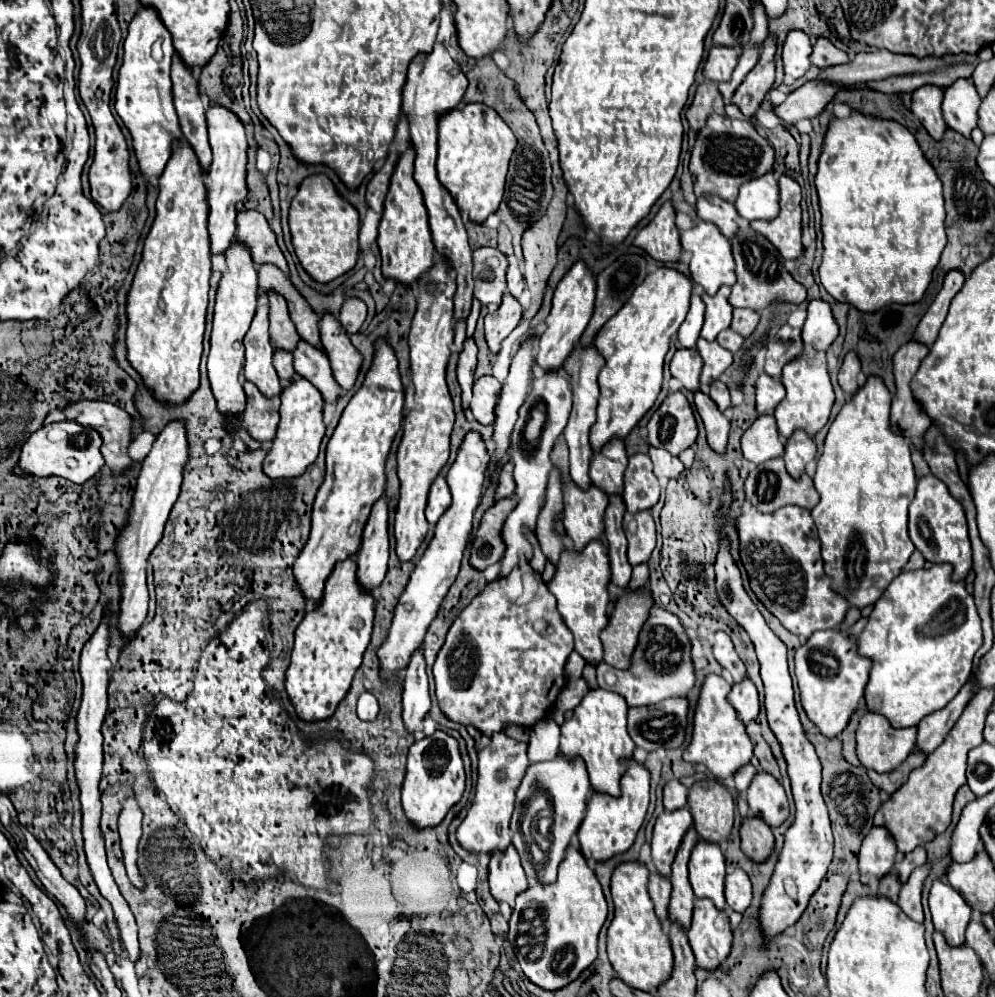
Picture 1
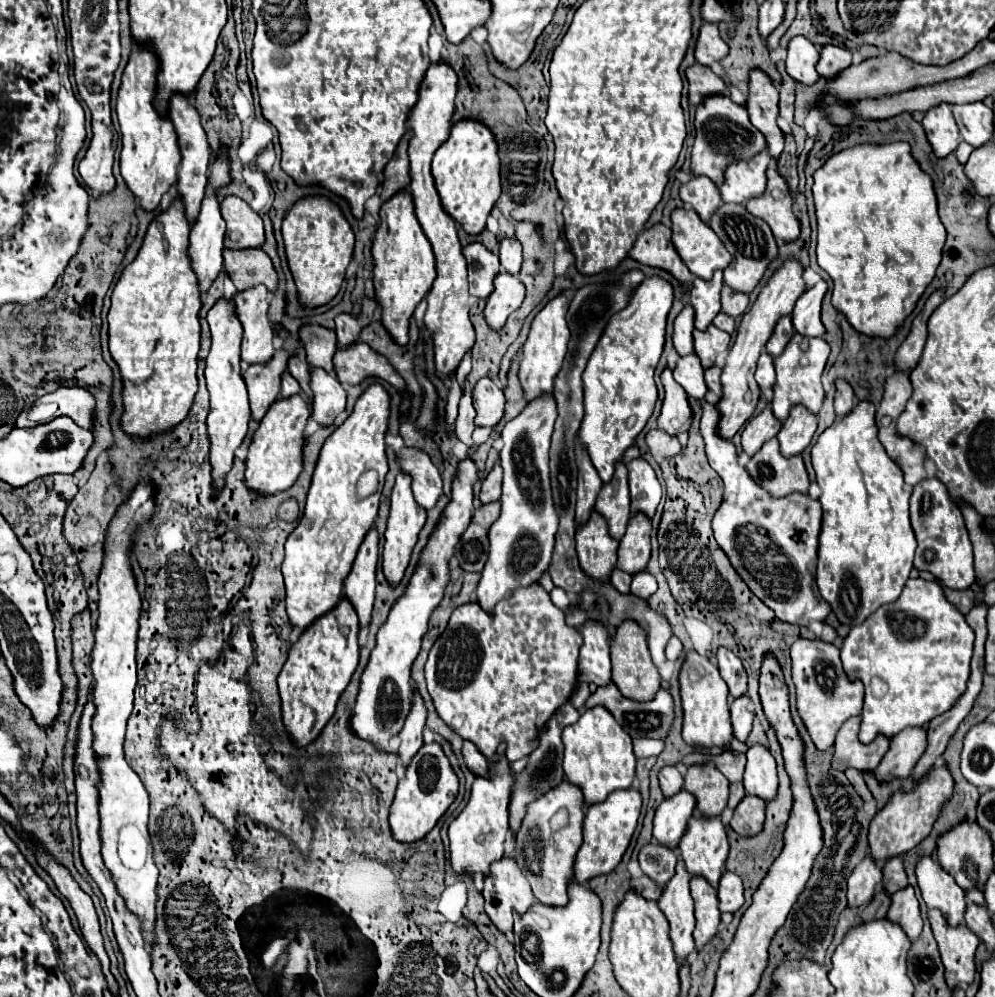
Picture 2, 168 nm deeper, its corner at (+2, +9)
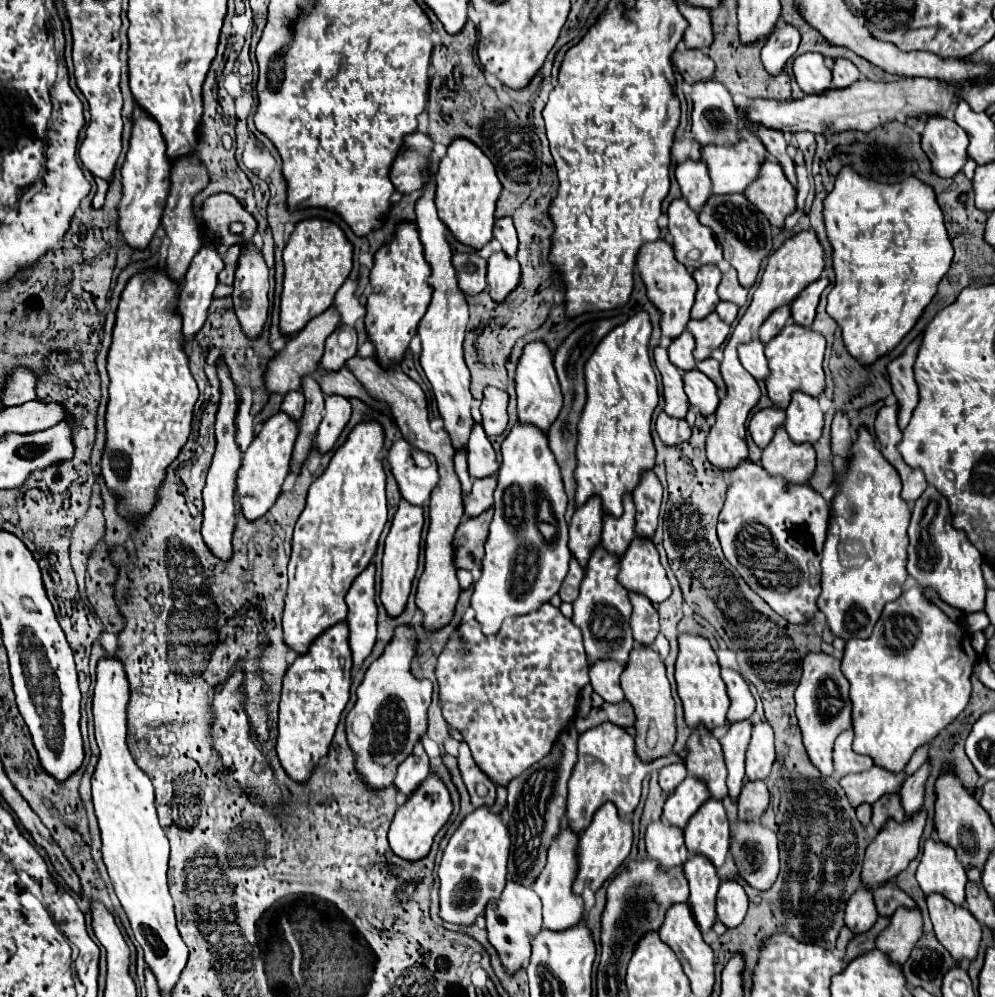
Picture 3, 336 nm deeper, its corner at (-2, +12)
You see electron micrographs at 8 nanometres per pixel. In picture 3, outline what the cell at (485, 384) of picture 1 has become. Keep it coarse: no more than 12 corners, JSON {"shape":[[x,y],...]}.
{"shape":[[485,388],[481,400],[487,436],[507,428],[505,390]]}

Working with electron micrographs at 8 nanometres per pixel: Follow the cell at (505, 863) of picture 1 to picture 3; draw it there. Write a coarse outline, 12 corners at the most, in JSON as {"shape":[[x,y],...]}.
{"shape":[[507,882],[487,906],[487,938],[505,974],[529,964],[541,926],[533,888]]}

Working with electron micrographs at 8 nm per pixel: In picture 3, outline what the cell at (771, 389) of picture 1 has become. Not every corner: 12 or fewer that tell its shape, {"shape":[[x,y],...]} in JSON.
{"shape":[[759,338],[739,344],[743,368],[755,380],[767,376]]}

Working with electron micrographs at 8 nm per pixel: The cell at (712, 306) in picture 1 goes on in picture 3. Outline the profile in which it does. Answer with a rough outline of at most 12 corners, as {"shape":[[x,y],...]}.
{"shape":[[713,264],[693,272],[697,282],[691,318],[705,318],[719,302],[721,270]]}

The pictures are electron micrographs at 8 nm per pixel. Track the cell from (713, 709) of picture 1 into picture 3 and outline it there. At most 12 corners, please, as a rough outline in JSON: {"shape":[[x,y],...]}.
{"shape":[[679,634],[677,692],[689,728],[727,724],[709,640]]}

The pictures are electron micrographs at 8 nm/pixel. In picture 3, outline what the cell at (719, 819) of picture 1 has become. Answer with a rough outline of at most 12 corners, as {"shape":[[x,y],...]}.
{"shape":[[699,724],[687,740],[687,774],[711,796],[727,796],[719,740]]}

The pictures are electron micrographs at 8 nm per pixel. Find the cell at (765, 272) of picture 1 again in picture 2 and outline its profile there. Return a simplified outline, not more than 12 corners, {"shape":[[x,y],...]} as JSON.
{"shape":[[723,203],[709,227],[733,263],[725,283],[751,293],[777,259],[769,225]]}

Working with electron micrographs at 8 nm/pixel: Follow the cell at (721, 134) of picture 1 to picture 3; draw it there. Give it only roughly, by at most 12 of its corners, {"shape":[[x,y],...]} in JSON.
{"shape":[[717,80],[695,82],[691,132],[735,144],[739,118]]}

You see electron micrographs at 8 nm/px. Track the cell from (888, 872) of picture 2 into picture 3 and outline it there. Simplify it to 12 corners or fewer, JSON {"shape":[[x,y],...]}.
{"shape":[[893,882],[873,892],[877,914],[893,912],[915,902]]}

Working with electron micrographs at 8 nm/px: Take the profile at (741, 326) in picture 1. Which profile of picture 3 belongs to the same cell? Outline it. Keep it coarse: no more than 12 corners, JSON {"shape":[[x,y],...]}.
{"shape":[[733,268],[723,272],[717,294],[721,300],[743,306],[747,290],[741,288]]}

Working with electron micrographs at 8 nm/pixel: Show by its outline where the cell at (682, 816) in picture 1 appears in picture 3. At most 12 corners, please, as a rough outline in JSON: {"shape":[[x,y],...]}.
{"shape":[[687,776],[669,794],[663,818],[679,828],[709,800],[703,780]]}

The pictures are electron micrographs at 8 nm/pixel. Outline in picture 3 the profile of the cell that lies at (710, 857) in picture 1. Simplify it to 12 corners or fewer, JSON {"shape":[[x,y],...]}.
{"shape":[[709,798],[685,826],[691,854],[719,868],[729,854],[729,820]]}

